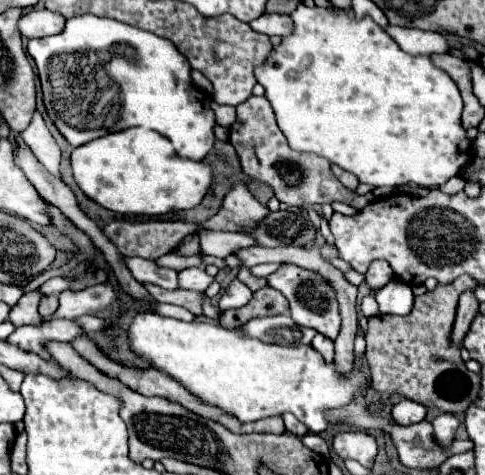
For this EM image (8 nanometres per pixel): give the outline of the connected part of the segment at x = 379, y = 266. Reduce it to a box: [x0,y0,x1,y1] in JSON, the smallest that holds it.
[366,260,394,290]

